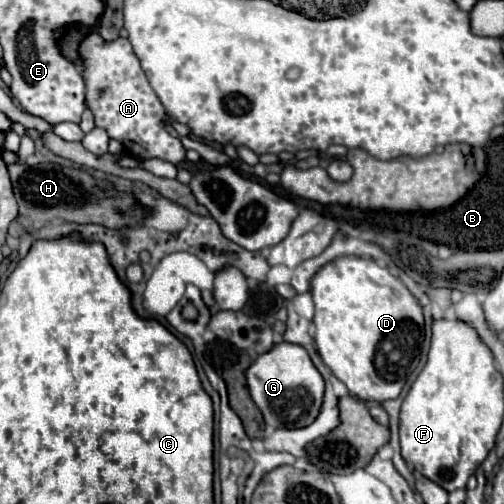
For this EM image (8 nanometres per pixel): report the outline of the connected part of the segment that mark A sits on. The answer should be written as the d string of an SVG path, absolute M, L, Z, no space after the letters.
M117 38L89 48L81 66L87 70L87 76L83 76L85 104L95 116L95 126L107 130L109 138L125 144L125 152L137 160L161 158L171 164L181 164L185 160L187 150L179 138L165 130L165 124L169 124L167 112L149 86L127 38Z

